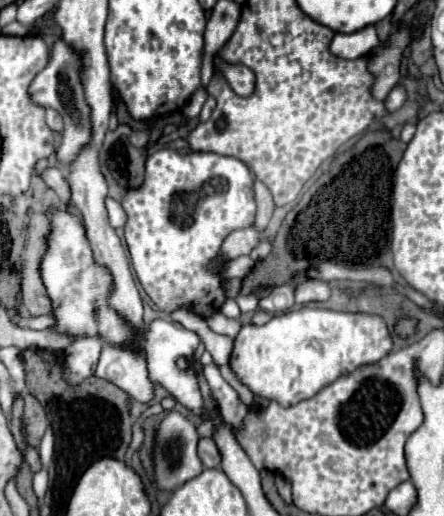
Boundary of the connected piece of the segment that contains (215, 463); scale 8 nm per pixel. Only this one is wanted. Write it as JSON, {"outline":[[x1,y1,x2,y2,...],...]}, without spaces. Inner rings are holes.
{"outline":[[210,437,200,439,198,457,204,463,204,467,220,467,220,451,216,451,216,443]]}

